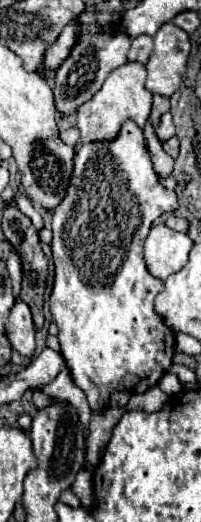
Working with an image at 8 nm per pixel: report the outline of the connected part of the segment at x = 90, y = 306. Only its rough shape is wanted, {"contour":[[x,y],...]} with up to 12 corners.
{"contour":[[143,129],[81,143],[49,297],[93,411],[171,367],[143,261],[179,207]]}

